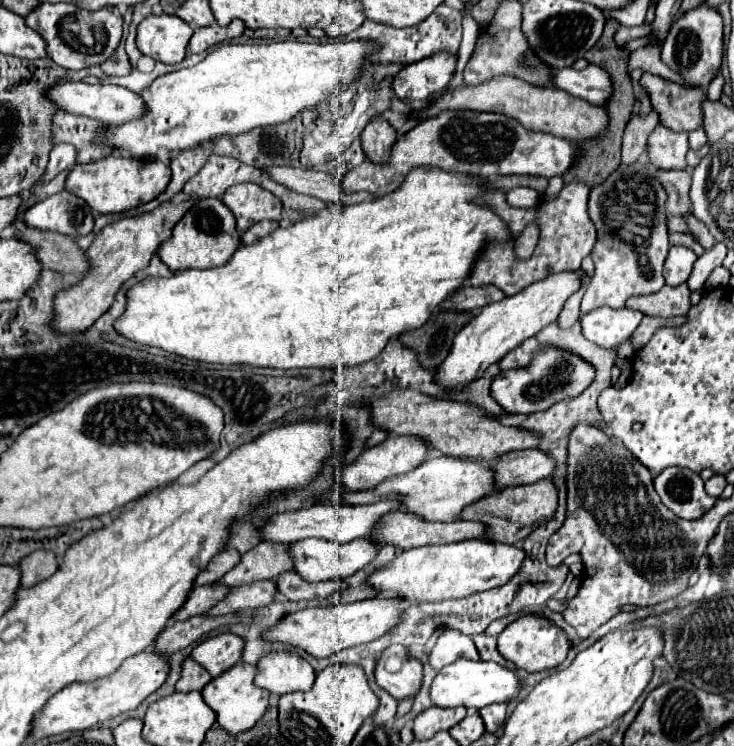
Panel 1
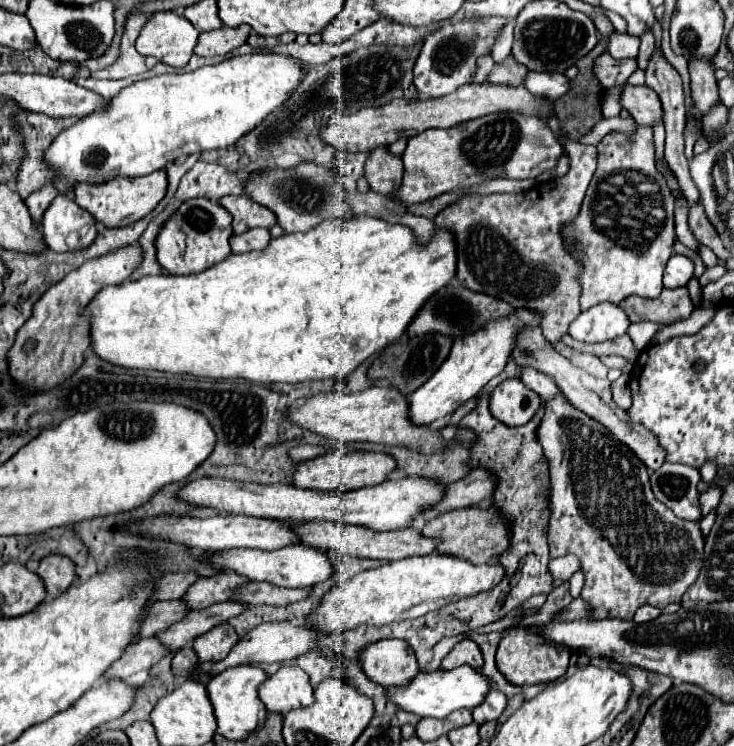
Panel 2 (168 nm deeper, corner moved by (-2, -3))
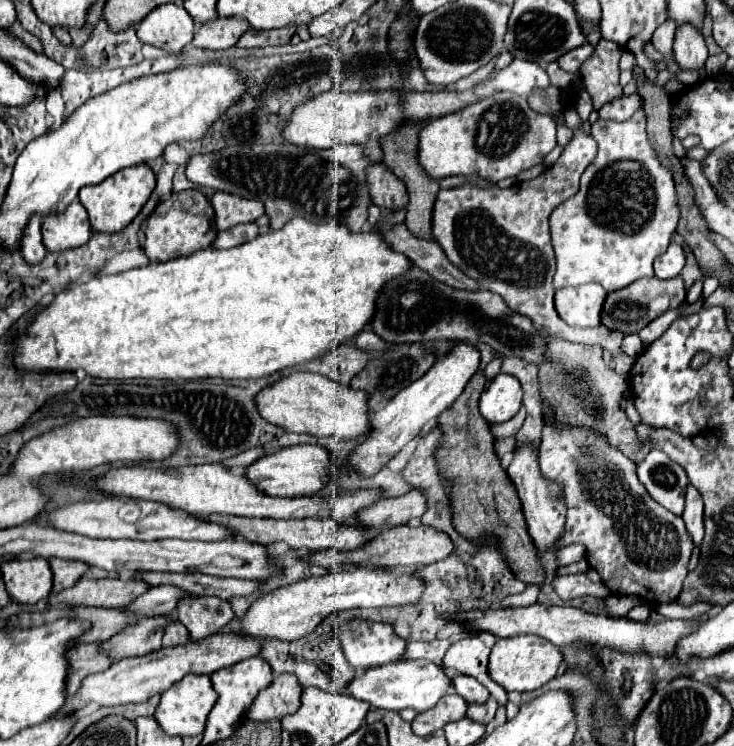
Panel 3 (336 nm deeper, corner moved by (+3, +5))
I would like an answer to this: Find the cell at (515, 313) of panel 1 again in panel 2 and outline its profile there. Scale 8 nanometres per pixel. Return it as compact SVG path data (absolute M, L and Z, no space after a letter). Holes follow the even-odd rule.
M516 310L514 314L510 314L502 320L490 322L484 330L478 330L470 336L464 336L464 340L456 338L448 358L438 368L438 372L422 388L418 388L416 392L412 392L408 396L410 420L416 426L430 426L436 420L440 420L444 416L450 416L468 398L476 396L488 384L490 378L494 378L496 374L500 374L504 370L504 366L510 358L510 352L514 348L514 336L518 334L518 330L526 324L538 326L538 322L540 322L538 312Z

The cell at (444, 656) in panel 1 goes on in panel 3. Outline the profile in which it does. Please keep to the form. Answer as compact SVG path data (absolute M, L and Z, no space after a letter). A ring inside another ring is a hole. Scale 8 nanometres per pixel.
M467 636L449 646L443 656L443 666L477 678L481 684L485 684L485 688L489 688L491 696L499 704L507 704L507 692L499 684L495 684L487 672L489 652L491 650L479 636Z

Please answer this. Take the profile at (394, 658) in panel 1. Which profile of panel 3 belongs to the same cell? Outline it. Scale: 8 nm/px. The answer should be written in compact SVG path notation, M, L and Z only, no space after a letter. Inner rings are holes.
M351 618L343 624L341 646L347 662L357 670L369 670L393 660L401 660L407 642L395 634L391 624Z

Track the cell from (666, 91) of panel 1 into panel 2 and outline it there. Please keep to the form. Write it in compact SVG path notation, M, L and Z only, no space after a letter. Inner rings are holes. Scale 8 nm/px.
M624 84L620 94L620 104L630 112L638 126L652 126L662 120L662 106L656 92L648 86L630 86Z

